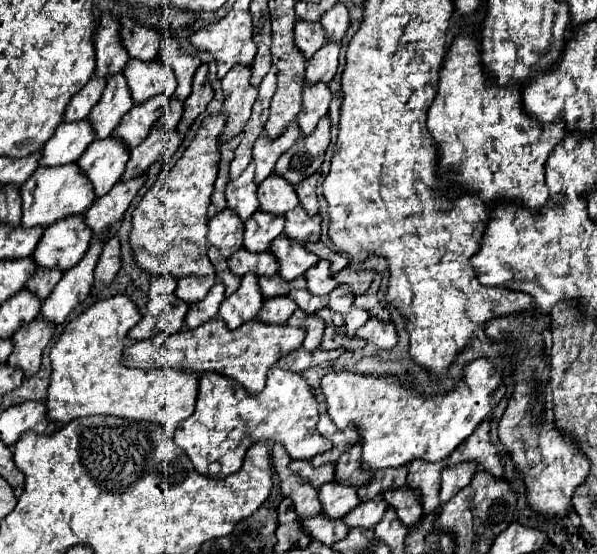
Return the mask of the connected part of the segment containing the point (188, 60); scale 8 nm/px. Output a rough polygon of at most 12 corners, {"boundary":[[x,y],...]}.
{"boundary":[[177,41],[161,51],[175,69],[175,97],[186,100],[191,93],[195,69],[201,59],[181,49]]}

